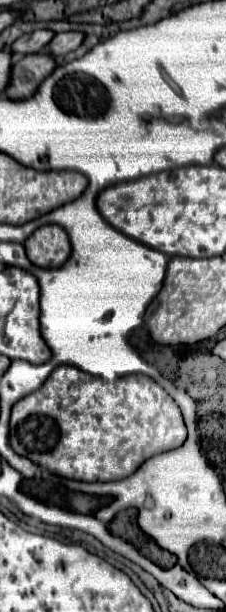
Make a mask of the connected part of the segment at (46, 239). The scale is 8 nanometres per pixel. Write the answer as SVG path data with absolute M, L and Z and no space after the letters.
M61 225L39 227L23 245L29 261L47 269L61 267L71 255L69 235Z

